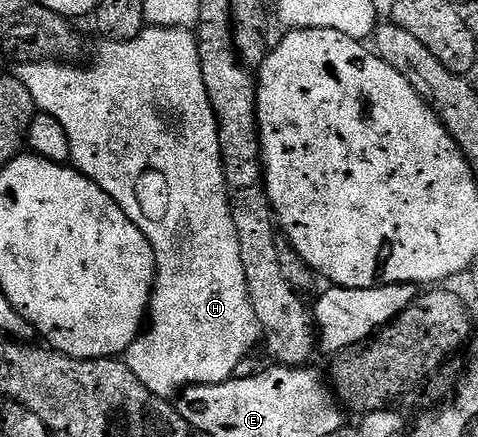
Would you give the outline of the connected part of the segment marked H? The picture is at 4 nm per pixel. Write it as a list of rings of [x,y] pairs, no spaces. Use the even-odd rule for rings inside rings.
[[[149,26],[142,29],[142,33],[136,37],[135,40],[129,40],[123,44],[111,44],[109,42],[101,45],[103,48],[99,50],[98,57],[91,62],[87,68],[77,68],[79,65],[74,62],[36,62],[35,64],[24,64],[20,68],[20,78],[28,86],[28,90],[34,99],[34,106],[38,112],[48,114],[52,118],[56,118],[56,122],[60,122],[60,126],[64,126],[64,130],[68,134],[68,146],[70,147],[70,160],[73,167],[77,168],[79,172],[83,172],[88,179],[96,182],[100,186],[100,190],[104,190],[115,200],[120,206],[120,210],[124,210],[124,214],[128,214],[128,218],[132,218],[132,222],[136,222],[136,226],[140,226],[140,230],[148,238],[148,242],[152,242],[152,250],[156,254],[156,278],[154,279],[154,292],[150,295],[150,310],[148,313],[148,327],[139,335],[135,340],[133,346],[129,348],[124,354],[124,362],[132,370],[132,374],[136,374],[136,378],[140,378],[140,382],[144,382],[144,386],[148,386],[148,390],[154,396],[165,396],[167,398],[173,397],[179,390],[185,390],[196,384],[223,384],[226,380],[231,379],[235,375],[234,372],[242,364],[242,359],[253,350],[254,347],[259,347],[260,337],[262,336],[262,328],[258,324],[256,318],[256,310],[252,310],[252,302],[248,294],[248,282],[244,278],[244,262],[240,262],[240,242],[236,234],[236,226],[232,222],[232,214],[230,213],[230,195],[226,193],[226,179],[224,178],[224,170],[222,169],[222,155],[220,154],[220,138],[218,137],[218,123],[214,117],[214,111],[210,105],[208,98],[208,90],[204,90],[204,78],[200,74],[200,58],[198,57],[198,42],[193,31],[184,28],[151,28]],[[169,104],[178,104],[174,108],[174,112],[178,115],[178,128],[182,131],[182,136],[178,132],[173,132],[170,129],[170,124],[166,121],[166,116],[162,111],[165,110]]]

